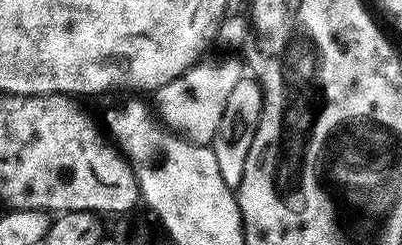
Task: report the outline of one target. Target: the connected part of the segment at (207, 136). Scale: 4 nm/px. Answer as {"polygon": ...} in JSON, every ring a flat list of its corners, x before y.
{"polygon":[[226,57,223,61,203,59,187,73,181,73,176,79,172,79,172,83,161,85,156,91,156,97,165,128,193,145,213,142,216,127,220,127,224,107,228,104,228,95,232,95,236,83,240,83,243,75,244,65,242,69,241,63,234,57]]}

